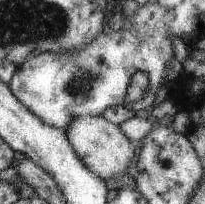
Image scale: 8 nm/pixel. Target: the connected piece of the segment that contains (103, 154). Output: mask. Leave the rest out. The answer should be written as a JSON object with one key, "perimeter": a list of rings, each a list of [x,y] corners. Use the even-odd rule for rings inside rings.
{"perimeter":[[[81,117],[66,129],[68,139],[84,165],[101,180],[107,181],[124,174],[132,174],[138,146],[126,138],[118,125],[107,122],[106,118]]]}

